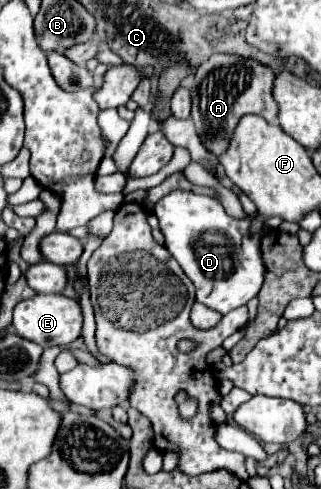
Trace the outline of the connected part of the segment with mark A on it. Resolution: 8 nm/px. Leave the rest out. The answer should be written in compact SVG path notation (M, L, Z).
M213 54L197 68L191 88L191 118L209 152L221 156L227 150L233 130L245 114L257 114L271 124L277 124L277 102L271 96L273 80L275 74L267 64L261 64L259 60L237 58L235 54Z

